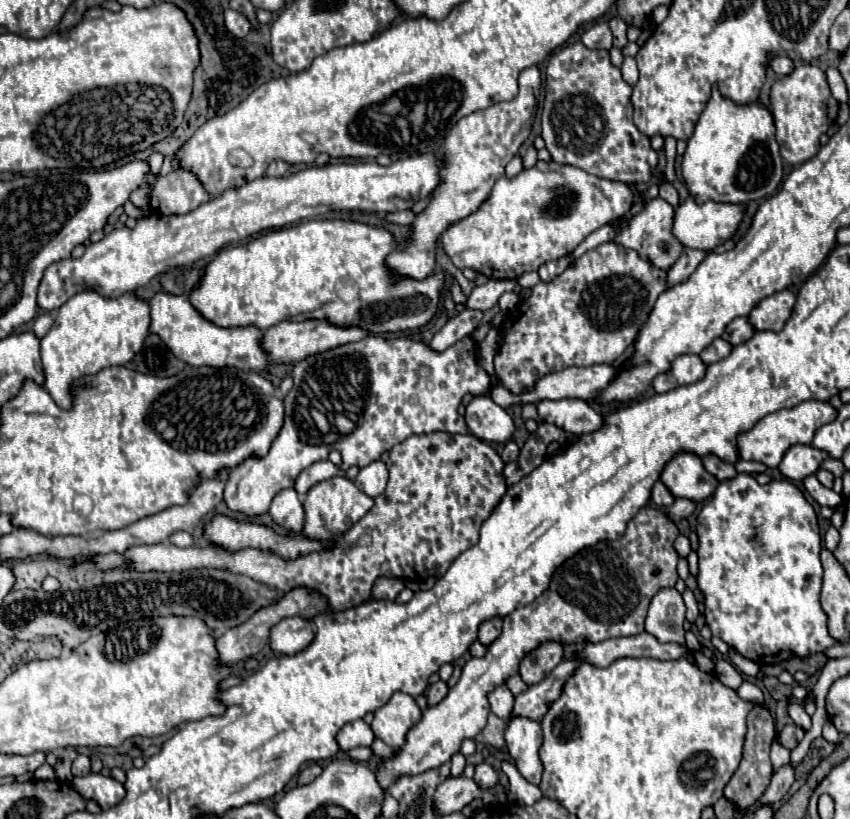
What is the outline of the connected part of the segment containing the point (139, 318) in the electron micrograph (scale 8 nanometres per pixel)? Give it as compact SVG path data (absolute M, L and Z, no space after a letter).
M90 290L90 292L80 292L80 294L72 296L56 312L50 332L40 340L40 354L42 354L42 362L44 362L44 372L46 372L44 388L48 390L48 394L54 398L54 402L60 408L70 410L74 380L80 380L82 376L94 376L102 368L108 368L108 366L128 364L140 352L140 346L144 344L144 338L148 336L148 326L150 326L148 302L138 300L134 294L122 294L118 298L102 298L100 294Z

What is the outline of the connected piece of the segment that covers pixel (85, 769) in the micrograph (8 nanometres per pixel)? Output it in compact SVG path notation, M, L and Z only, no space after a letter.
M80 754L72 764L72 774L74 776L86 776L88 772L90 772L90 758L86 754Z

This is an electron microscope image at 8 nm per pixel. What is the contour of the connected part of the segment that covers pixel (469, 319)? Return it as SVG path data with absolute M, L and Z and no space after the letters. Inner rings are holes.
M470 308L458 312L450 322L446 322L446 326L440 332L434 334L434 338L428 344L430 350L444 352L464 336L470 336L476 330L476 326L482 322L482 316L484 314L480 310L470 310Z

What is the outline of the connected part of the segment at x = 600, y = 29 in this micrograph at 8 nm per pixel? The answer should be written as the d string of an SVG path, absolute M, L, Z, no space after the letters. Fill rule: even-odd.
M598 22L594 26L590 26L584 34L582 34L582 44L588 48L604 48L610 50L612 48L612 34L606 22Z

